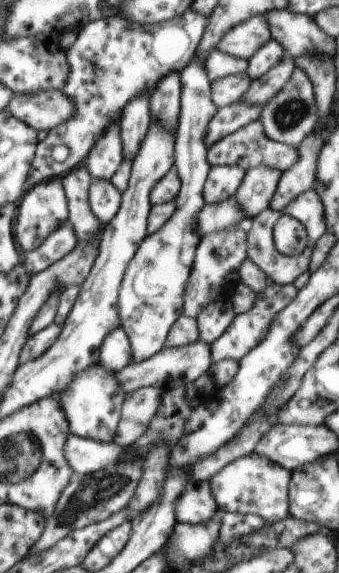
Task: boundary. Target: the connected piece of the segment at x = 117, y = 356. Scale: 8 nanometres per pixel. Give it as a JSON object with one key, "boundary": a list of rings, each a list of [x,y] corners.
{"boundary":[[[122,327],[116,328],[104,338],[99,365],[111,372],[117,372],[132,362],[132,355],[133,351],[126,332]]]}

